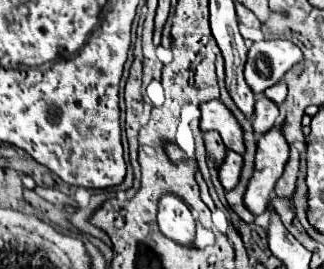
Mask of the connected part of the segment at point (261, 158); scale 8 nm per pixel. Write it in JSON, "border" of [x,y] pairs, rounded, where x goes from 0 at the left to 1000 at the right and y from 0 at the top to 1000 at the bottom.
{"border":[[[852,476],[809,498],[784,587],[784,639],[753,714],[753,766],[772,796],[784,796],[784,810],[821,788],[833,721],[846,706],[852,669],[877,639],[883,595],[889,595],[889,535],[870,513],[870,483]]]}

